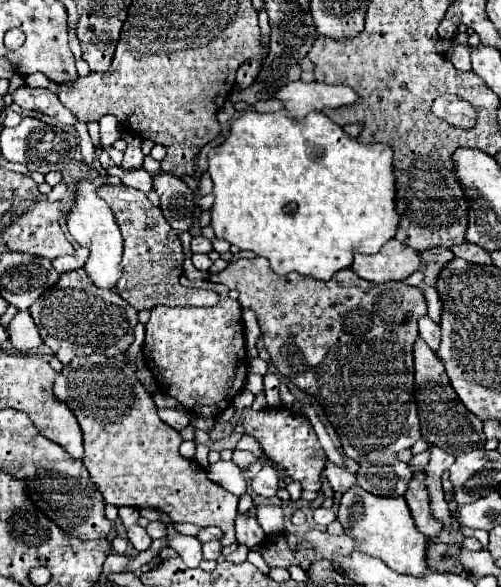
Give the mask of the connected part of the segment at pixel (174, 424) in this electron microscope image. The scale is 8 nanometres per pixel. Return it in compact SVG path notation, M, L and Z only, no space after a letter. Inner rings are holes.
M159 408L157 410L159 418L169 424L171 428L175 430L183 430L187 424L189 424L189 414L183 412L183 410L175 410L175 408Z

